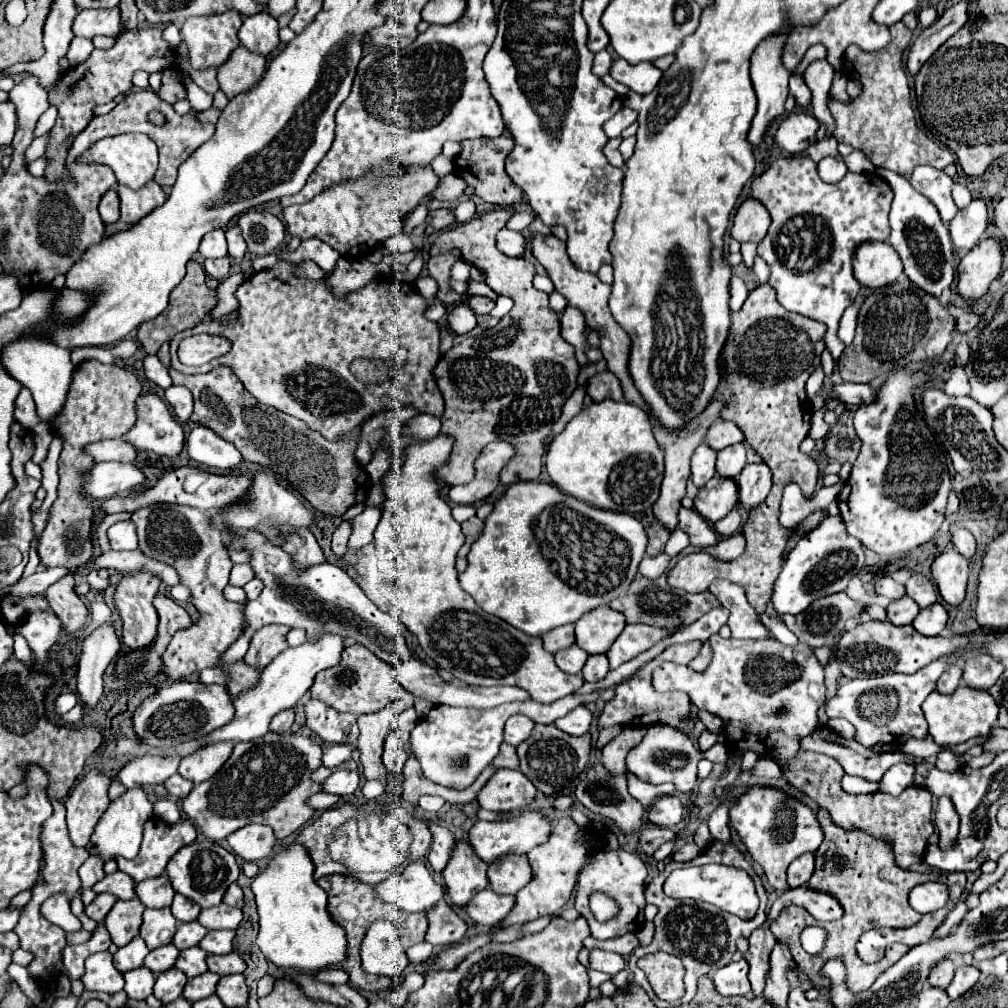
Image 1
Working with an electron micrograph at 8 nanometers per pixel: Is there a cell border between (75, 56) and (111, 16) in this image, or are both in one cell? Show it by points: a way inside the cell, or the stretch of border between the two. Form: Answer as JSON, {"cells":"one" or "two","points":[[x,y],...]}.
{"cells":"two","points":[[75,36],[85,37],[86,39],[92,40]]}

